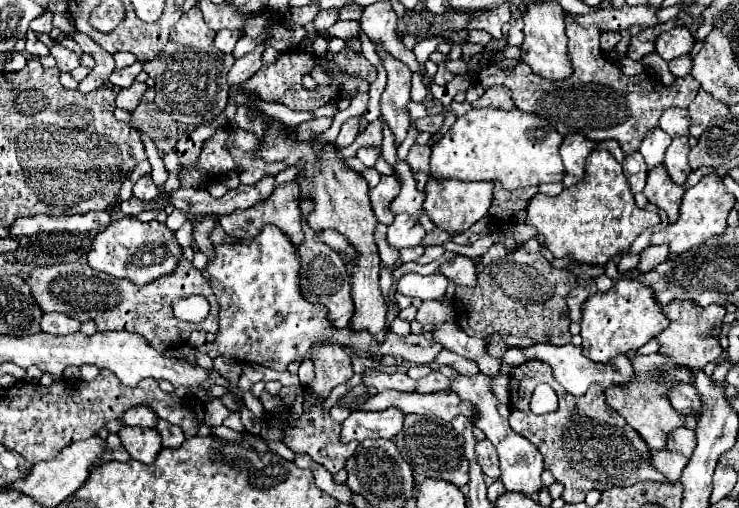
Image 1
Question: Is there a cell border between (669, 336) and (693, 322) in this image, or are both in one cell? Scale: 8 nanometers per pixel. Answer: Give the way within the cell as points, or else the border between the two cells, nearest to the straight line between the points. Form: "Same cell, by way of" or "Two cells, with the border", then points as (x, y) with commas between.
Same cell, by way of (683, 331)

